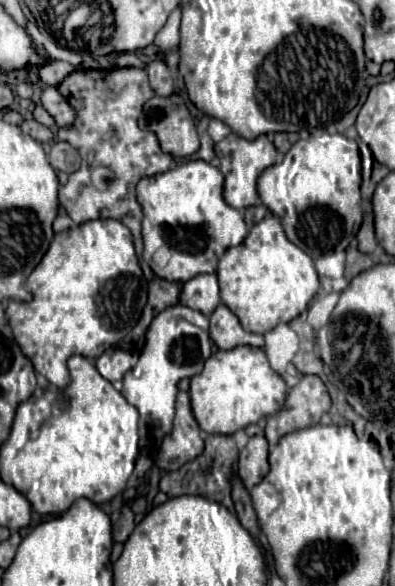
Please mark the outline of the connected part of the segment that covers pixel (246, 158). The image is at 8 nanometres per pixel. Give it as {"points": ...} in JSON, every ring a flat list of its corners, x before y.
{"points":[[231,132,229,136,225,136,221,142,215,144,215,154,221,162,219,170,225,176,225,186,223,186,223,196,225,202,237,210,249,208,257,202,257,176,271,164,275,164,277,160,277,150,273,146,273,142,269,140,269,136,259,136,255,140,245,140,241,136,237,136,235,132]]}

